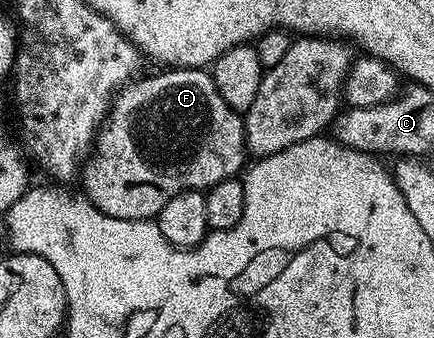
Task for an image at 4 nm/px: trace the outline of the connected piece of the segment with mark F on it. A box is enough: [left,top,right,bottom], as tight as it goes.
[79,67,246,220]

